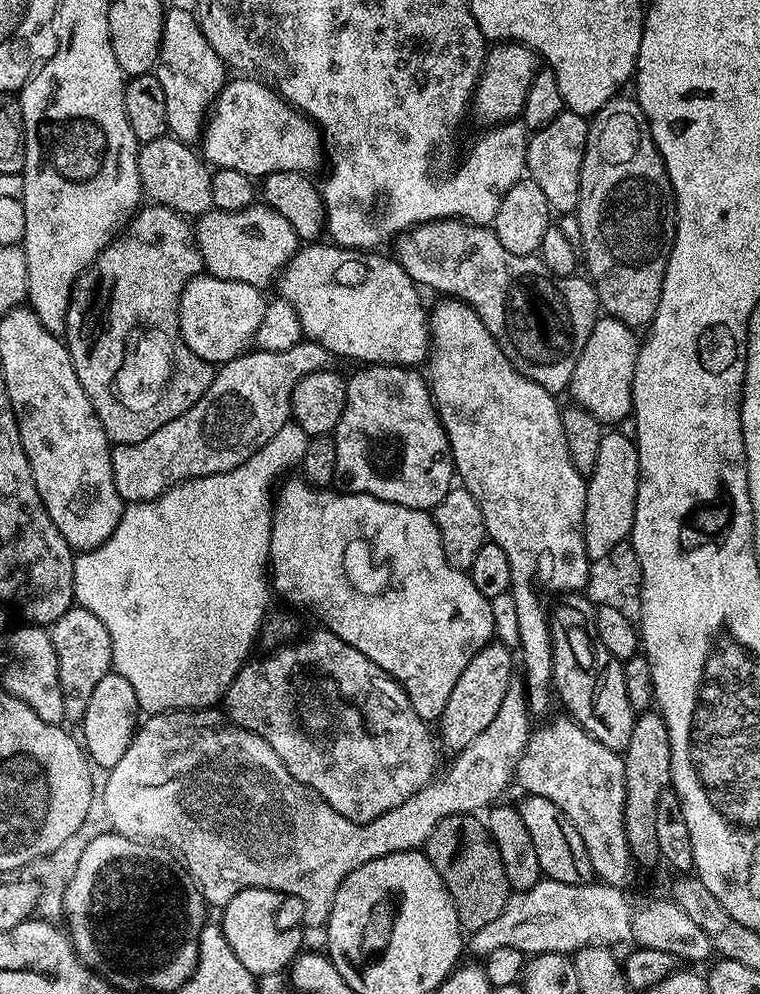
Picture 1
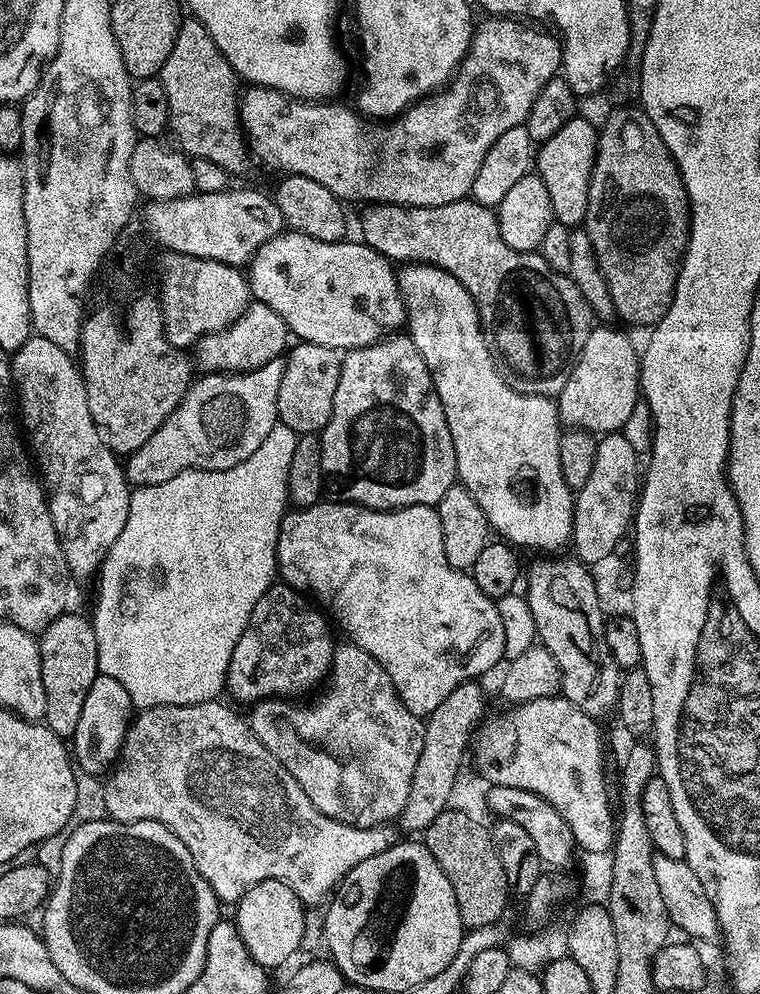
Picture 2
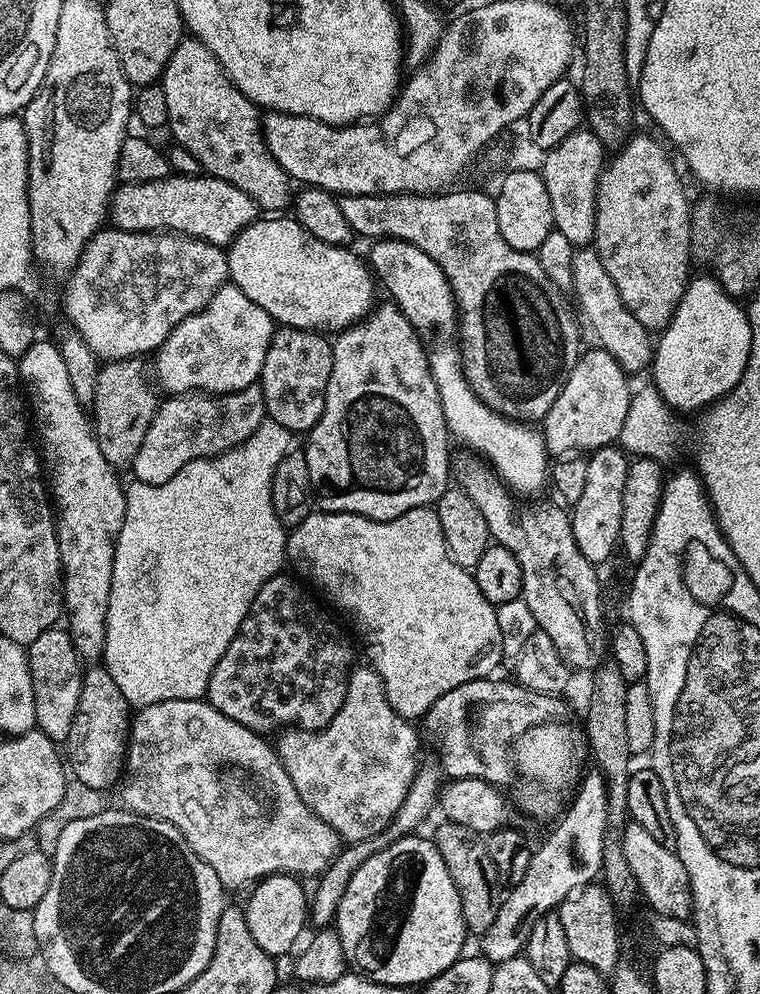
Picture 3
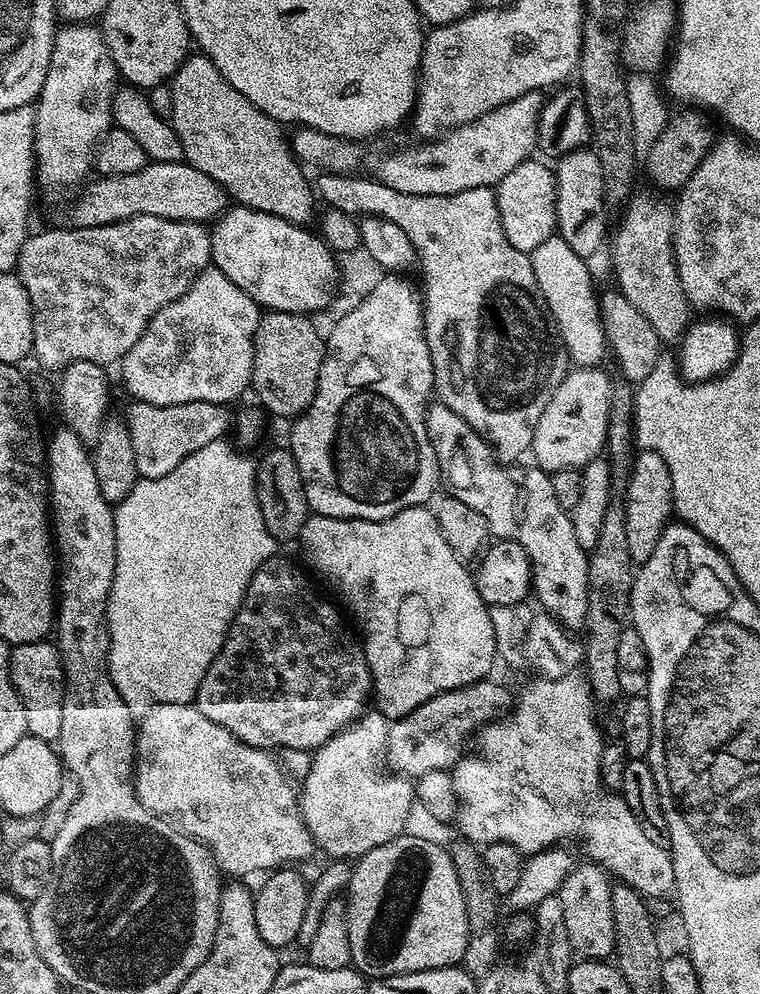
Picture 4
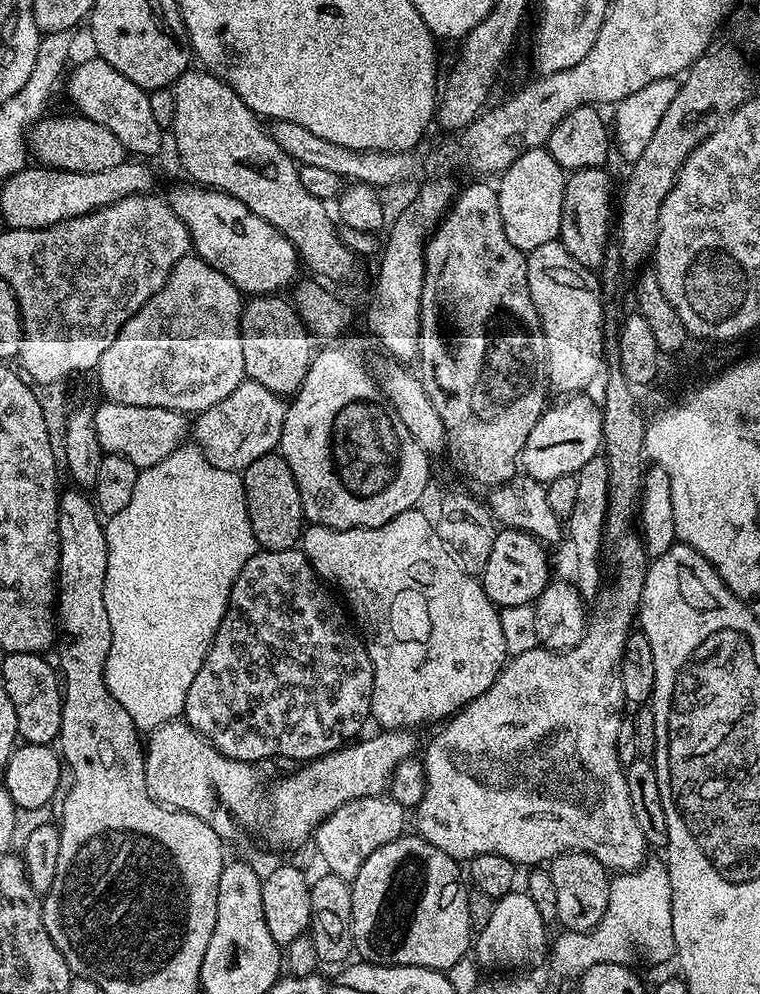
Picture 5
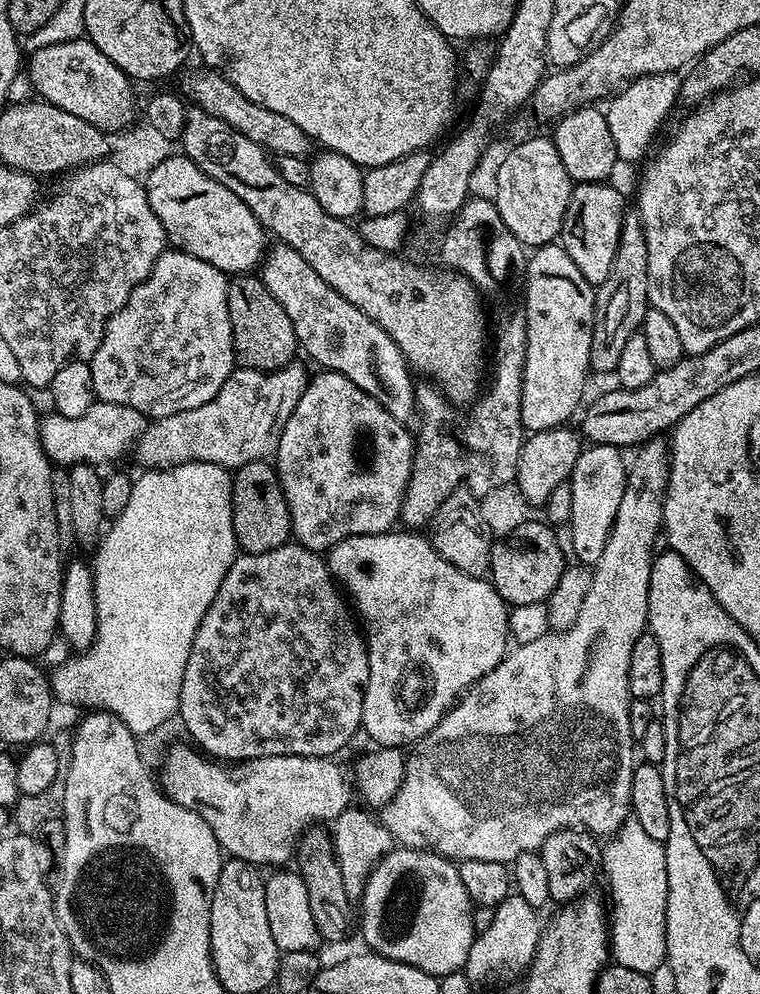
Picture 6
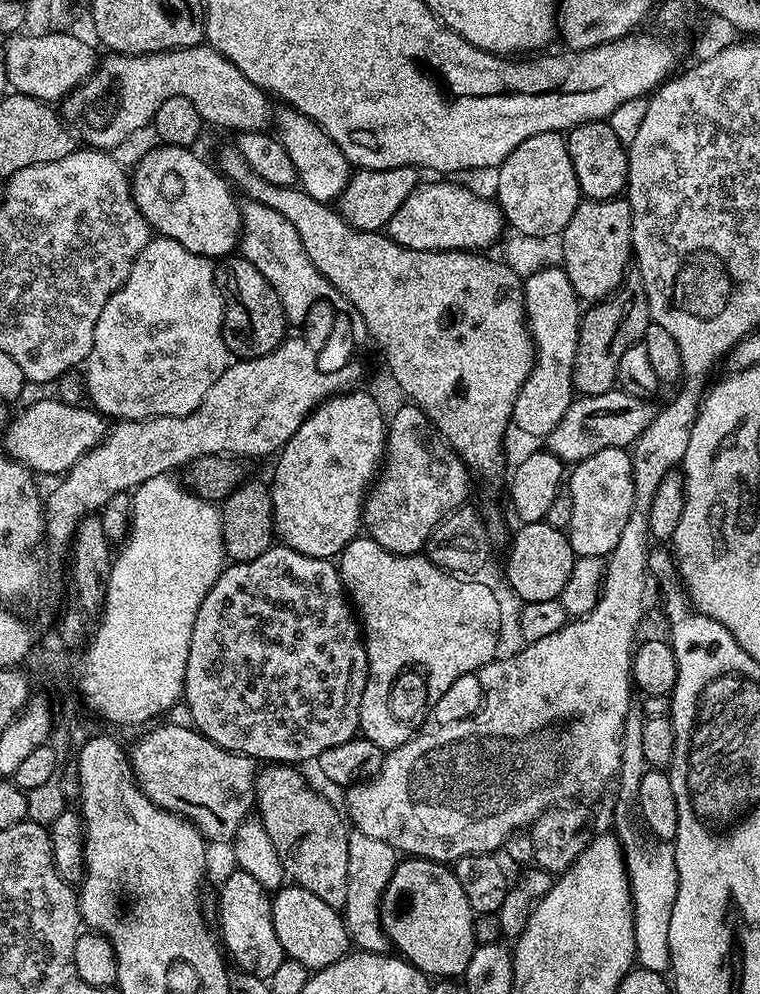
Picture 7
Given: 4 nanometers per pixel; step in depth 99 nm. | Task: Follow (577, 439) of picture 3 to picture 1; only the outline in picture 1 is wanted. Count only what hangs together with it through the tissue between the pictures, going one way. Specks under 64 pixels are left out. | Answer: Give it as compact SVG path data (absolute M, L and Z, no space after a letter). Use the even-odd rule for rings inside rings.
M604 314L590 330L590 338L586 338L582 354L578 354L578 362L574 366L574 374L566 392L567 395L572 395L571 399L581 408L598 418L601 425L616 426L620 421L631 417L634 366L641 345L636 336L637 333L633 329L627 328L613 316Z

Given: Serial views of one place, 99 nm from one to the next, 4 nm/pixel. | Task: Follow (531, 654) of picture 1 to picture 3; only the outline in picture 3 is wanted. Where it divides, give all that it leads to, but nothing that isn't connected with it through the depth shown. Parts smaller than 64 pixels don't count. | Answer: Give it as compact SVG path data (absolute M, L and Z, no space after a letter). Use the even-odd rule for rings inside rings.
M380 238L373 244L376 245L366 252L367 263L379 287L392 295L389 296L391 303L406 314L410 326L414 326L416 335L428 350L430 370L438 386L438 398L442 402L442 414L451 439L461 440L469 453L487 461L500 483L513 493L532 496L542 491L550 480L550 453L543 431L531 423L501 416L474 394L470 382L464 377L456 298L438 262L408 240Z

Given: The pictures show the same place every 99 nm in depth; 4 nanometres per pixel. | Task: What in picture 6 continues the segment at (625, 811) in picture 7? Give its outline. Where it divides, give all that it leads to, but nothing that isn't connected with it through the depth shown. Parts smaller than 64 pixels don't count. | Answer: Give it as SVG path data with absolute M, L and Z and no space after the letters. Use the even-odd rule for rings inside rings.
M631 816L601 849L601 869L610 888L610 952L622 966L639 973L656 973L667 961L666 906L669 879L666 876L664 844L654 838Z

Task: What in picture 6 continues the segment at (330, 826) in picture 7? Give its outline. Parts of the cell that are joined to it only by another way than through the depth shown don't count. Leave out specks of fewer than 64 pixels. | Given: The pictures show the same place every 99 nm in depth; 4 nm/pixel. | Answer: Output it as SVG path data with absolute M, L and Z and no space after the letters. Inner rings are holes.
M313 826L304 833L298 845L298 871L306 882L306 894L310 898L310 910L320 931L321 941L344 940L354 928L354 902L346 894L342 883L342 870L338 870L336 851L332 849L332 837L323 827Z

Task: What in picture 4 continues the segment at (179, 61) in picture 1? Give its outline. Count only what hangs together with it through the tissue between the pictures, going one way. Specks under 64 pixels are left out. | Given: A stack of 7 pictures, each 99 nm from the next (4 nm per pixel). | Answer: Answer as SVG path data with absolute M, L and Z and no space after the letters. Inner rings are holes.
M192 54L187 60L183 60L180 68L172 75L170 87L174 94L170 123L182 142L184 160L194 166L194 170L202 170L202 174L214 178L214 182L218 182L218 186L222 186L237 205L286 218L292 224L304 226L309 223L307 220L312 216L314 192L310 187L310 180L304 177L305 169L292 154L285 129L277 120L258 110L254 102L238 94L238 90L234 90L234 86L230 86L226 78L222 78L212 59L203 54Z

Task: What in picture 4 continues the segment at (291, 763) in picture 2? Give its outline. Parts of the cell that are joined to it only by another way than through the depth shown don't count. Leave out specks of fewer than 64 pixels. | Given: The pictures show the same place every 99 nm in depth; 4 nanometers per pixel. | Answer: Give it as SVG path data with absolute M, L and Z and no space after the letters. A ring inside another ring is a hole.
M378 710L365 711L344 731L315 749L312 765L304 776L304 789L299 789L300 816L312 835L312 843L332 860L355 862L370 850L405 835L408 819L414 809L414 784L403 774L386 773L386 749L389 721Z

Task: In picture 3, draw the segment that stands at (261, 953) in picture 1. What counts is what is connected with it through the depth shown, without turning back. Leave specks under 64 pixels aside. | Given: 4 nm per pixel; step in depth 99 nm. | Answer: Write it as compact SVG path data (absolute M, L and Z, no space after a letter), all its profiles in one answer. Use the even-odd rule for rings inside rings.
M291 874L266 876L251 889L248 904L243 905L246 914L246 926L250 926L250 935L254 942L274 958L281 958L296 944L296 939L304 932L304 924L310 920L310 896L299 879Z

